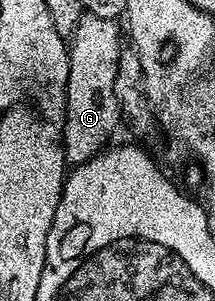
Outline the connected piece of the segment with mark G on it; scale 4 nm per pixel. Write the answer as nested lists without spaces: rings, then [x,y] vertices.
[[[84,16],[80,23],[77,24],[77,28],[74,34],[70,38],[70,45],[68,47],[68,63],[70,64],[70,72],[68,73],[68,103],[66,104],[66,116],[64,117],[64,157],[73,167],[82,165],[86,160],[95,158],[101,150],[105,149],[109,145],[112,133],[116,130],[116,125],[122,121],[122,113],[120,108],[120,101],[116,94],[116,80],[118,77],[118,71],[116,71],[116,61],[120,58],[120,34],[122,38],[122,30],[116,22],[110,20],[102,20],[101,18],[93,18],[91,16]]]

